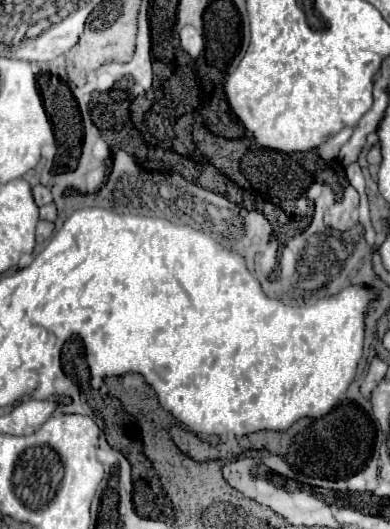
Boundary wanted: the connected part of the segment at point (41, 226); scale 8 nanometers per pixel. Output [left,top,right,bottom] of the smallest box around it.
[37,221,53,243]

